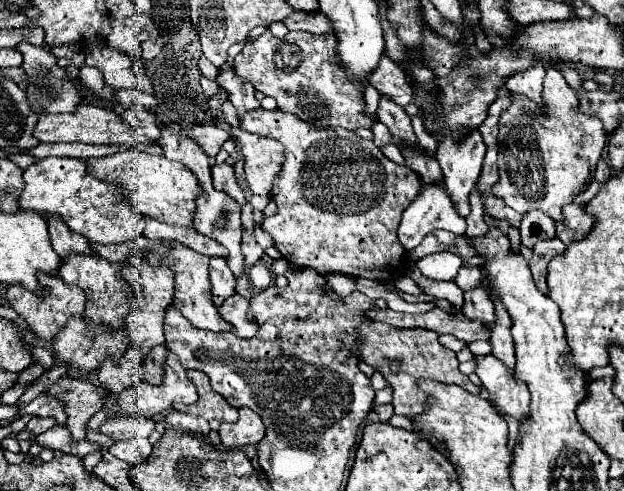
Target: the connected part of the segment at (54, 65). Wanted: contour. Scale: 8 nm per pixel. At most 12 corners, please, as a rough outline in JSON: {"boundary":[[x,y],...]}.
{"boundary":[[26,41],[26,97],[36,115],[74,113],[80,91],[58,59]]}

